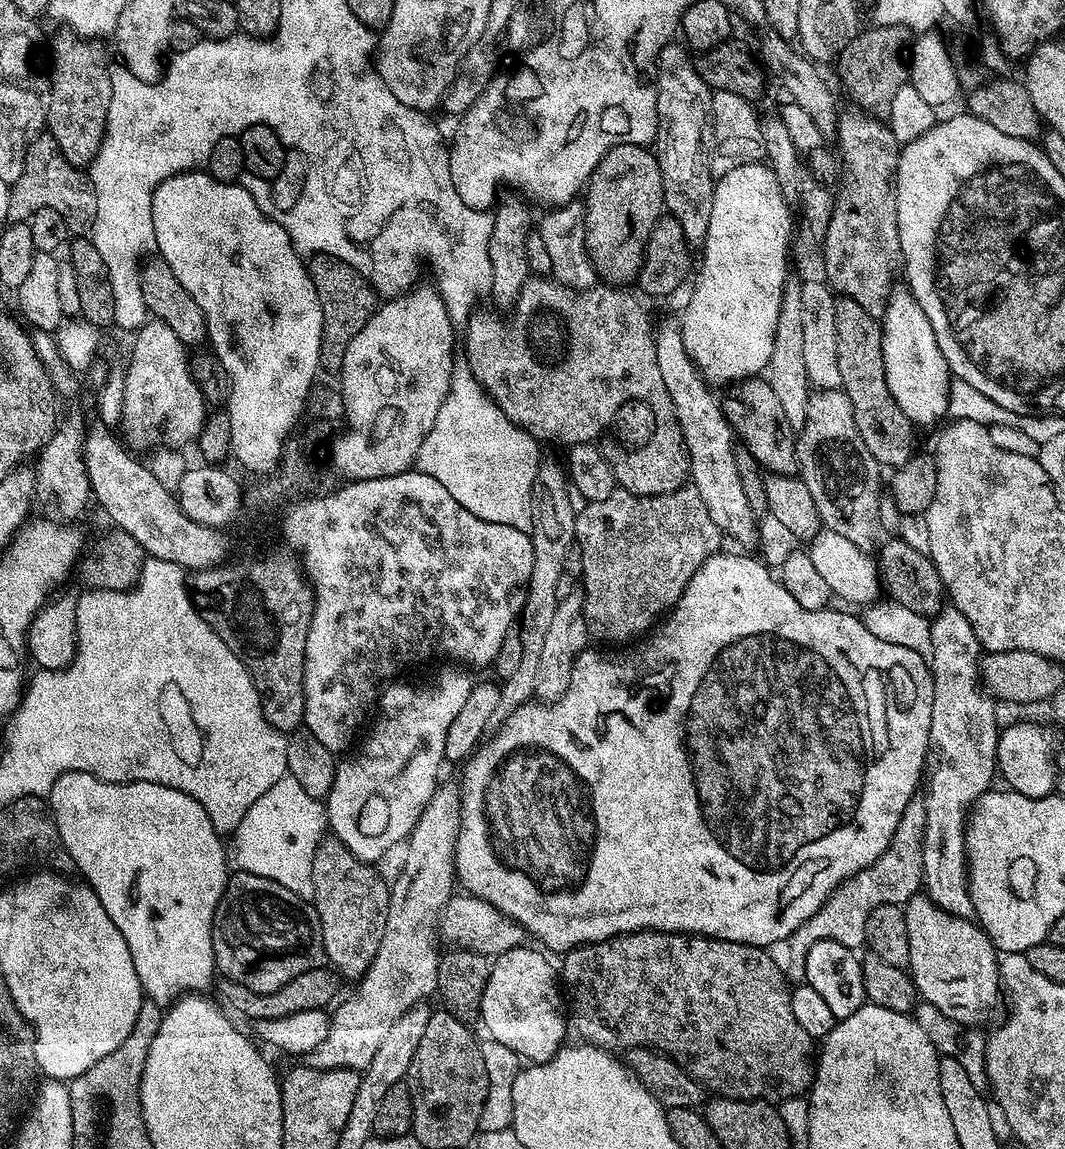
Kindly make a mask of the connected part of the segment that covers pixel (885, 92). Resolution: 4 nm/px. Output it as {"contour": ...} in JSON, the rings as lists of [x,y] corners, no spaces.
{"contour":[[[871,26],[856,33],[856,37],[842,50],[838,61],[840,80],[846,91],[852,95],[857,109],[877,118],[890,114],[890,102],[894,94],[909,79],[909,65],[906,63],[906,49],[910,44],[909,29],[904,26]]]}

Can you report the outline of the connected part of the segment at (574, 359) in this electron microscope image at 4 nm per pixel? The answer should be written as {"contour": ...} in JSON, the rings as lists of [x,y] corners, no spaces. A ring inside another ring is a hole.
{"contour":[[[529,278],[522,286],[518,294],[514,307],[511,309],[512,321],[501,330],[502,324],[500,316],[496,312],[473,311],[472,315],[467,317],[466,325],[468,329],[464,332],[464,344],[468,347],[468,357],[466,363],[469,370],[474,374],[474,378],[484,387],[485,392],[491,400],[501,408],[506,415],[525,428],[531,436],[535,436],[537,441],[545,442],[548,439],[552,444],[564,444],[571,446],[573,444],[591,444],[599,441],[599,436],[604,431],[609,431],[612,419],[618,414],[618,406],[622,406],[631,400],[641,400],[654,410],[656,415],[656,436],[662,434],[679,433],[678,418],[674,414],[674,402],[670,402],[670,392],[666,390],[666,382],[662,382],[662,373],[658,371],[658,354],[656,353],[656,337],[653,335],[654,326],[648,322],[648,316],[644,313],[644,308],[635,300],[634,297],[620,286],[593,286],[585,288],[583,291],[567,288],[565,284],[560,284],[557,280],[551,278]],[[500,331],[496,338],[496,344],[492,341],[492,332]]]}

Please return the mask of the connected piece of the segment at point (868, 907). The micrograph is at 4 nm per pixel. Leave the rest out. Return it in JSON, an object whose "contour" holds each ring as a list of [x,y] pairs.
{"contour":[[[913,798],[898,822],[898,830],[888,844],[888,849],[869,868],[863,868],[855,876],[848,877],[812,917],[798,926],[798,930],[794,930],[785,940],[767,945],[766,950],[774,966],[782,970],[789,985],[805,983],[806,958],[810,954],[810,946],[833,940],[853,950],[863,949],[868,939],[868,919],[872,911],[883,904],[903,906],[921,891],[924,883],[925,826],[924,801]]]}

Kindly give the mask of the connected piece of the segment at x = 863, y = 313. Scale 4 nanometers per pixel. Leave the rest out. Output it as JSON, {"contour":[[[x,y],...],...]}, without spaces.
{"contour":[[[848,296],[837,299],[834,318],[838,318],[840,388],[850,398],[850,406],[854,410],[854,426],[858,426],[862,442],[866,442],[866,450],[874,454],[881,466],[888,470],[898,469],[914,455],[913,429],[906,414],[902,414],[898,402],[894,402],[890,386],[886,386],[886,366],[882,358],[884,330],[881,321]]]}

